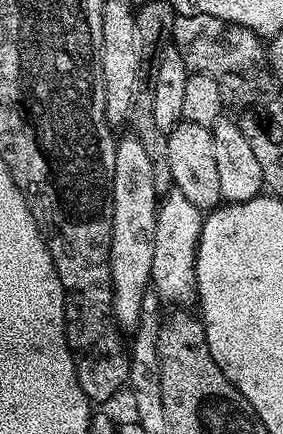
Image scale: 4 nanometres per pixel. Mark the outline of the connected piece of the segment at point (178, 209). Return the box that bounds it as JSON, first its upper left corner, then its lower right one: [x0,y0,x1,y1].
[151,190,205,306]

